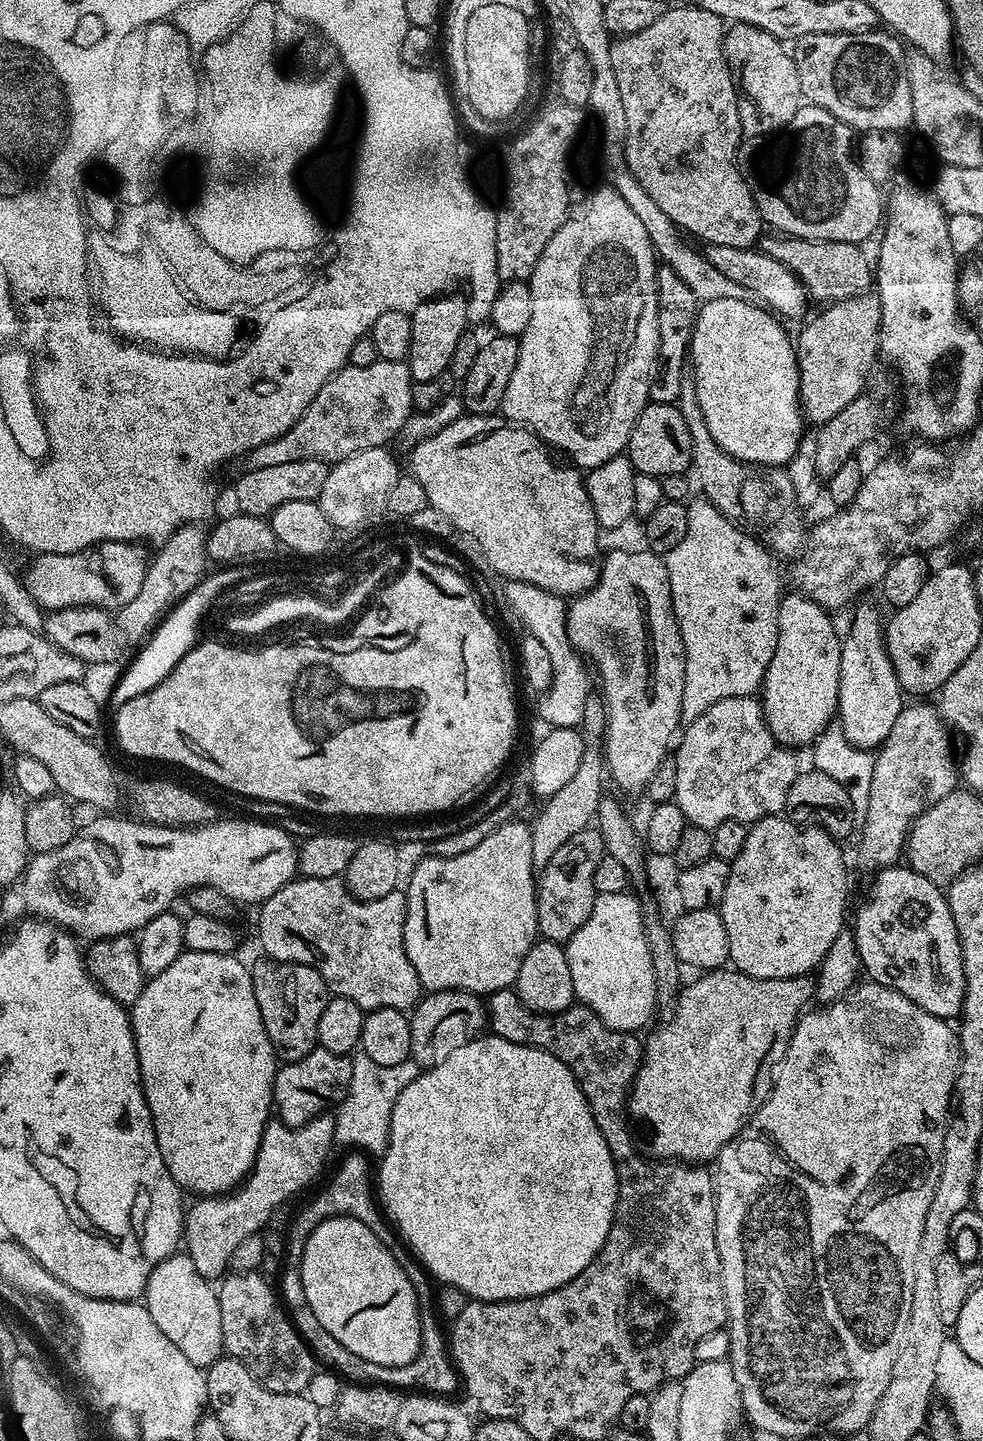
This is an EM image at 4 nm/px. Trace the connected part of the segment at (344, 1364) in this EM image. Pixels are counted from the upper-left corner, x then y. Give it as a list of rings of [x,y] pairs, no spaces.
[[[285,1265],[283,1269],[282,1286],[280,1294],[287,1307],[296,1302],[296,1307],[290,1310],[290,1319],[296,1325],[296,1330],[300,1337],[308,1344],[312,1350],[312,1355],[316,1357],[321,1365],[329,1364],[336,1372],[341,1372],[348,1382],[363,1382],[368,1386],[387,1386],[393,1390],[408,1388],[404,1390],[423,1390],[425,1393],[432,1394],[432,1384],[428,1384],[428,1328],[442,1328],[441,1321],[435,1315],[431,1316],[428,1310],[421,1311],[420,1314],[420,1352],[411,1364],[406,1366],[378,1366],[378,1362],[366,1362],[366,1358],[358,1358],[358,1354],[350,1354],[350,1350],[341,1348],[334,1334],[314,1318],[314,1310],[306,1302],[306,1290],[302,1290],[302,1278],[300,1268],[296,1265]]]

